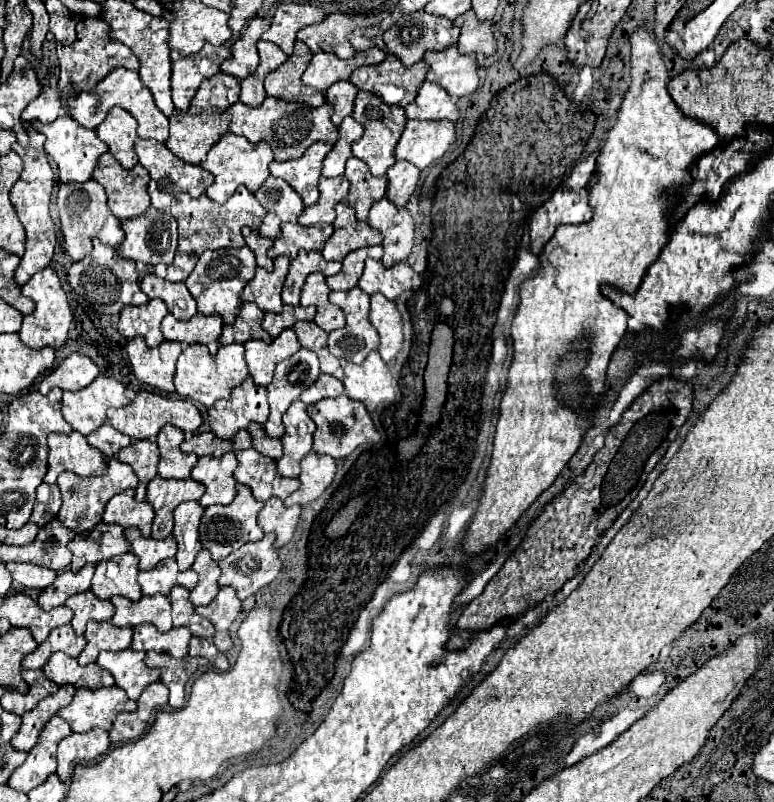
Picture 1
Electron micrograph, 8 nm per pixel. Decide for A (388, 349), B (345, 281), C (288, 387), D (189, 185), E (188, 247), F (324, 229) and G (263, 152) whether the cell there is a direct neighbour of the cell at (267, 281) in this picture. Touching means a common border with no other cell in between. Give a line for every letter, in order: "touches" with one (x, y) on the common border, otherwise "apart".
A: apart
B: apart
C: apart
D: apart
E: apart
F: touches (284, 256)
G: apart

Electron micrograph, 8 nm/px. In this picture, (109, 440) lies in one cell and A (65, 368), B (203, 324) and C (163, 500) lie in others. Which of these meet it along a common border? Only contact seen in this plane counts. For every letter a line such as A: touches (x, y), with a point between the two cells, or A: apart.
A: apart
B: apart
C: apart

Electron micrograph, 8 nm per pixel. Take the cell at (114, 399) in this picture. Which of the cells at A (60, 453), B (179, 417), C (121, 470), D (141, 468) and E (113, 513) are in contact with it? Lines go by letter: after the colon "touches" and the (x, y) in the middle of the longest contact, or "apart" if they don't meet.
A: touches (79, 432)
B: touches (114, 407)
C: apart
D: apart
E: apart

